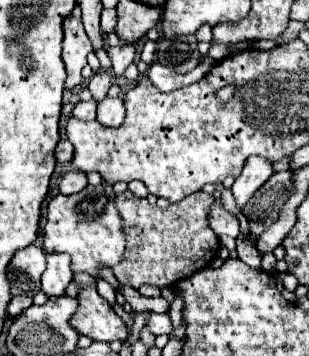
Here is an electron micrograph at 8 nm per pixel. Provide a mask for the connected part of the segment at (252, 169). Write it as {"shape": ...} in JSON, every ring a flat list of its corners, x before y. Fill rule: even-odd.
{"shape":[[255,155,249,157,249,161,245,161,241,175,235,179,235,183,231,187,231,191,237,199,239,211,271,175,273,175,273,163,271,161,265,161,263,157,255,157]]}

